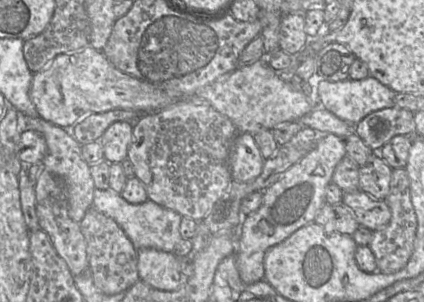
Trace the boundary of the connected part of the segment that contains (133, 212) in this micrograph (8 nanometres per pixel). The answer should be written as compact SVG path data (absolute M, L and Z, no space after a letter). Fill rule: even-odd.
M95 189L92 207L115 220L137 250L153 248L164 252L173 252L182 239L179 231L182 216L149 199L141 204L132 204L112 189Z

